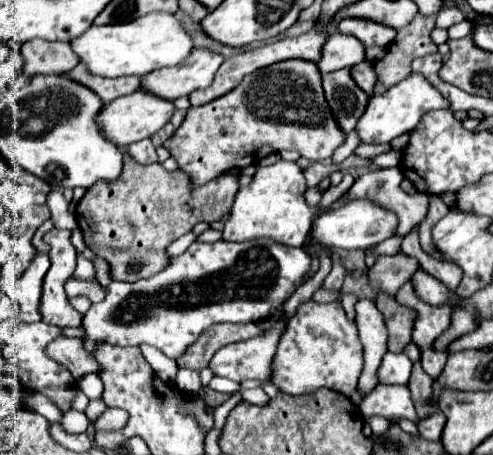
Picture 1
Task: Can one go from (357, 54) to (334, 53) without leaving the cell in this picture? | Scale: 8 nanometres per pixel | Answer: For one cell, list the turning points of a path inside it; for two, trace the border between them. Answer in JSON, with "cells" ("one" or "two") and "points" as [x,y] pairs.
{"cells":"one","points":[[345,53]]}

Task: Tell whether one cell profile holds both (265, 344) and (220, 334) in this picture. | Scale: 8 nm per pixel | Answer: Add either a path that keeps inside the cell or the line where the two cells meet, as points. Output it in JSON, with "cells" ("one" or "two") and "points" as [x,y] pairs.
{"cells":"two","points":[[208,366],[208,362],[215,356],[215,353],[226,346],[226,344],[246,341],[247,339],[262,335],[264,332]]}

